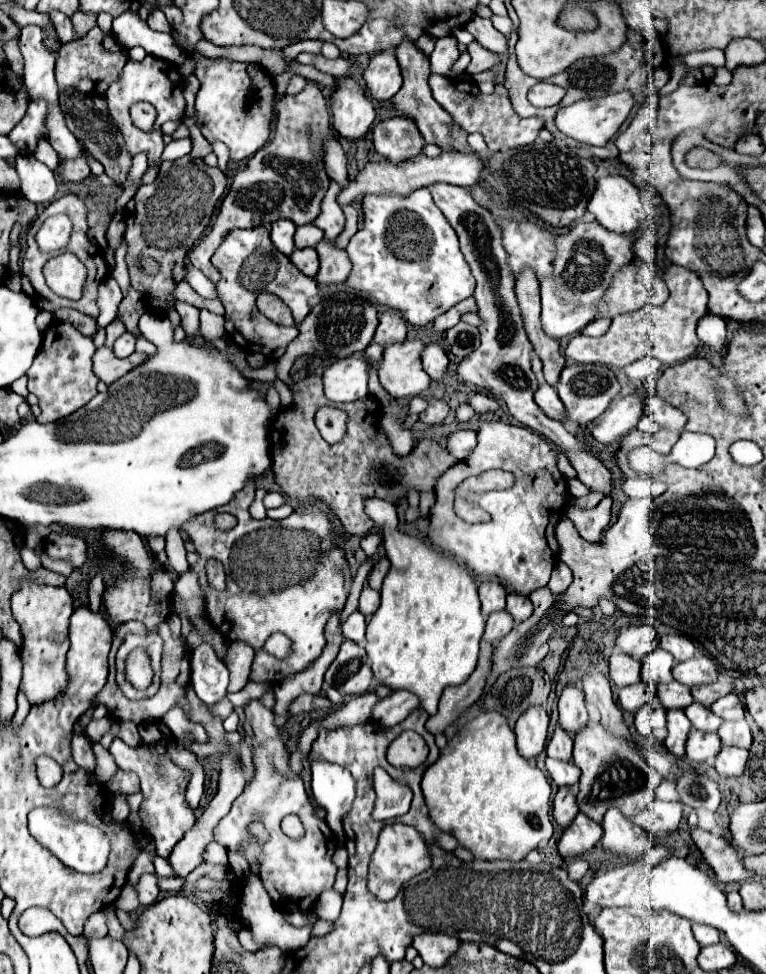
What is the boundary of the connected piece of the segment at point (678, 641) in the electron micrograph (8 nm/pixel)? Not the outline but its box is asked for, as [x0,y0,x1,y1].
[661,634,695,662]

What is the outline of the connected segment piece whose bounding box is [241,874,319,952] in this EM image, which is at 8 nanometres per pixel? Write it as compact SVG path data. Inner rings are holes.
M249 874L243 882L243 894L241 894L241 916L245 916L245 924L249 924L249 930L253 934L253 938L261 944L261 946L279 946L283 952L291 952L291 950L297 950L297 948L303 948L309 940L311 940L311 932L313 932L313 926L315 922L319 920L317 916L317 910L311 908L309 912L305 912L307 916L307 924L301 926L301 928L295 928L295 926L289 926L285 924L279 908L269 900L269 894L267 890L263 888L261 884L261 878L255 876L255 874Z

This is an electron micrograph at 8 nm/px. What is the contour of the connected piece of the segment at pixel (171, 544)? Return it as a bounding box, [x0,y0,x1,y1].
[165,530,189,572]

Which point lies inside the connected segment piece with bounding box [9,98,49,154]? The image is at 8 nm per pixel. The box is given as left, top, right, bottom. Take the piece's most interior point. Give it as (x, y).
(31, 129)

